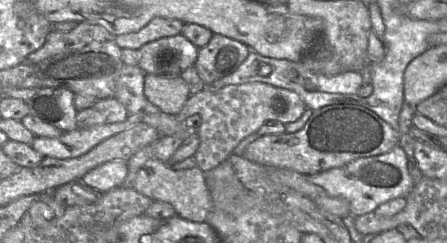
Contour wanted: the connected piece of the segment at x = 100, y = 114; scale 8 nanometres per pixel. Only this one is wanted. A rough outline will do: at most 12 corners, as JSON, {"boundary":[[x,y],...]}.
{"boundary":[[116,97],[80,110],[76,127],[119,123],[131,114]]}

